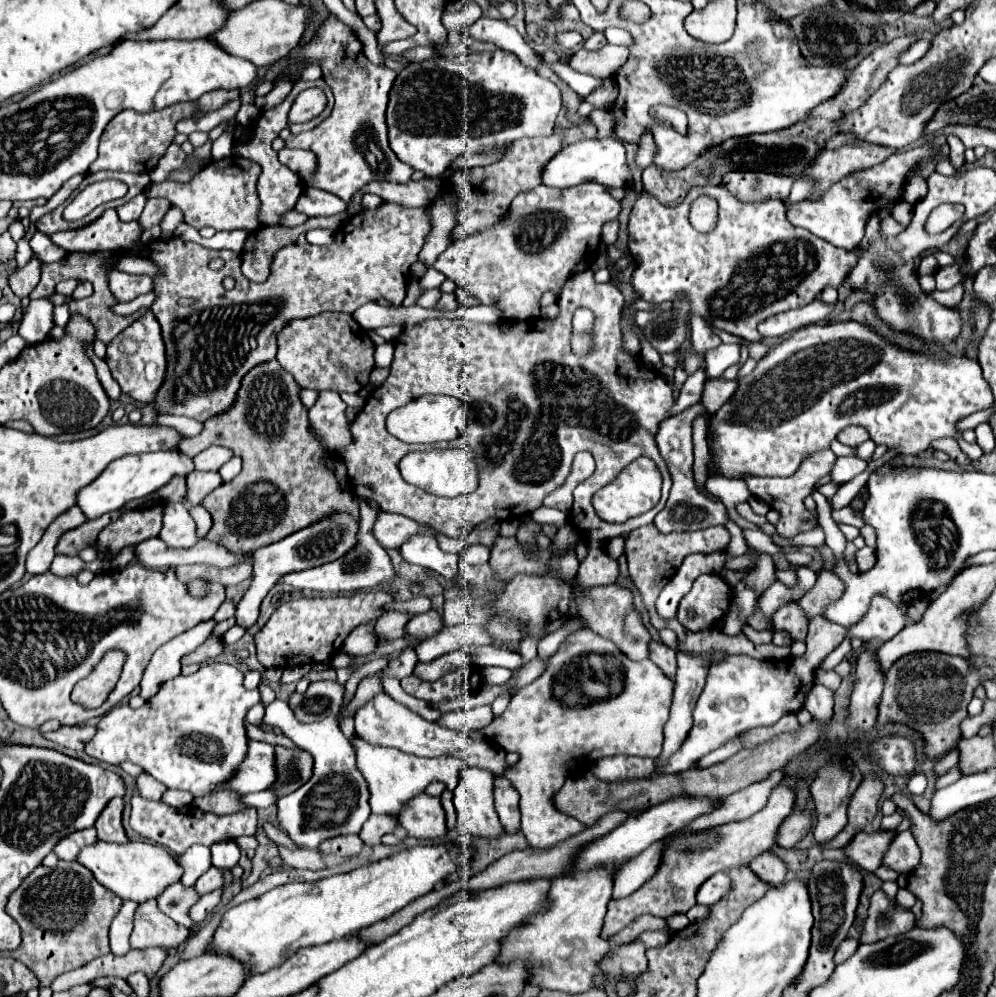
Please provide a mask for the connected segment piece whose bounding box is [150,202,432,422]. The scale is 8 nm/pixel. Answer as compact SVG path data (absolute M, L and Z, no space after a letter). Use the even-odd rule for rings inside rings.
M382 202L374 210L362 210L348 218L348 222L334 236L334 240L338 242L332 242L324 248L308 244L308 250L300 248L298 244L282 248L272 264L272 276L262 284L244 278L244 274L240 272L240 254L232 250L210 250L194 242L184 242L182 238L154 242L150 246L150 260L154 260L166 276L154 280L154 292L158 298L150 310L162 326L162 338L168 356L166 380L154 402L156 410L160 414L188 416L204 422L208 420L208 416L214 416L214 412L224 412L224 408L230 408L242 376L256 364L276 358L276 336L290 320L314 316L326 310L352 314L364 302L380 298L400 306L408 282L408 270L418 260L418 252L422 250L430 230L430 206L408 208L396 202ZM212 258L222 258L224 266L220 270L212 270L208 266ZM226 276L232 276L236 280L236 286L232 290L226 290L222 286L222 280ZM184 296L194 298L196 304L180 306L178 300Z

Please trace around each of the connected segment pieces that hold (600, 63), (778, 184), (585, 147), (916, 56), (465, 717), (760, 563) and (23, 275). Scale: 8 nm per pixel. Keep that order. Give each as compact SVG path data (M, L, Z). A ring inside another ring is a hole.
M606 44L596 52L584 52L584 48L580 48L578 52L572 54L572 68L598 78L610 78L612 74L616 74L620 66L624 66L628 56L630 50L622 46Z
M728 172L722 178L722 184L744 202L780 198L784 200L790 194L794 178L774 176L766 172Z
M604 138L604 140L580 140L576 144L564 146L558 156L554 156L548 162L548 168L544 170L544 184L554 188L570 188L582 182L598 182L610 188L624 188L632 184L628 162L626 162L626 150L624 144L616 138Z
M918 40L916 44L912 44L912 48L908 48L908 52L904 52L904 56L900 56L900 64L914 64L928 52L928 48L930 40Z
M482 706L482 708L474 708L474 710L466 710L466 712L450 712L444 714L438 724L442 724L444 728L452 728L452 730L476 730L476 728L484 728L492 722L494 714L490 710L490 706Z
M758 552L756 554L756 566L750 572L750 576L746 578L746 586L752 588L756 594L762 594L772 582L774 582L774 562L770 554Z
M34 256L24 268L12 270L12 274L8 276L10 290L20 298L28 296L36 288L36 284L40 282L40 268L42 268L42 262Z

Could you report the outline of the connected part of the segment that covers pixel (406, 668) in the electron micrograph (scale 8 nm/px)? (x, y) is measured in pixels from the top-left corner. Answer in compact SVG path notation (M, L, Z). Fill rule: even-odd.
M406 648L402 654L400 654L400 664L398 664L398 676L410 676L412 674L412 670L414 670L414 666L416 666L416 662L418 662L418 658L416 658L416 652L414 650L410 650L410 648Z

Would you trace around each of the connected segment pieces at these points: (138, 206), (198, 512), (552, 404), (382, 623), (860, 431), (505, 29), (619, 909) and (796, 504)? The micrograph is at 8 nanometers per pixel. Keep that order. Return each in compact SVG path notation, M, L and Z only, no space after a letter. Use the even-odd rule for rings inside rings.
M138 194L130 202L126 202L124 206L118 206L116 212L118 212L118 218L122 222L132 222L132 220L140 218L142 208L144 208L144 194Z
M192 506L192 508L190 508L190 516L192 516L194 522L196 522L196 534L198 534L198 538L204 538L206 532L212 528L212 518L210 518L210 514L208 514L202 506Z
M584 270L584 272L580 272L580 276L572 276L572 280L568 280L568 284L564 286L564 292L560 294L560 316L558 316L554 322L548 322L548 324L542 324L538 319L528 319L517 322L514 322L514 320L510 320L510 322L508 322L508 320L500 320L500 322L496 322L496 324L476 324L476 322L470 322L470 320L464 320L464 318L454 318L454 320L448 320L448 318L428 318L428 320L424 320L422 324L406 326L406 328L402 330L402 334L398 336L398 340L396 340L396 354L394 354L394 362L392 362L392 368L390 368L390 376L384 380L382 386L378 386L378 396L370 396L370 398L368 398L366 406L360 410L360 414L356 416L356 420L354 420L352 426L350 426L350 430L352 430L352 434L354 434L354 444L348 446L348 448L342 452L342 460L346 462L348 478L350 478L350 484L352 484L354 492L356 492L360 498L364 498L364 500L376 500L378 506L380 506L382 510L386 510L386 512L404 514L404 516L408 516L408 518L412 518L412 520L416 520L416 522L426 522L426 524L434 526L438 532L442 532L442 534L446 534L446 536L450 536L450 538L462 538L462 536L466 536L466 534L470 534L470 532L474 530L474 526L478 526L478 524L482 524L484 520L496 516L496 512L502 510L502 508L506 508L506 520L518 518L518 516L522 516L524 512L534 512L536 506L542 506L542 500L544 500L550 492L554 492L556 488L560 488L560 486L566 482L576 452L586 450L586 452L590 452L590 454L594 456L594 460L596 460L596 470L594 470L594 474L592 474L588 480L584 480L582 484L578 484L573 492L574 501L571 511L572 526L574 526L576 530L580 530L580 534L586 538L584 542L586 542L586 546L588 546L588 556L580 562L576 580L578 580L578 586L582 586L582 588L602 586L602 584L612 584L612 582L616 582L616 578L618 578L618 574L620 574L618 562L608 556L608 552L606 552L604 546L606 546L606 542L608 542L610 538L624 534L624 526L616 526L616 524L602 522L602 520L596 516L594 508L592 508L592 496L594 496L600 488L604 488L606 484L610 484L632 460L636 460L636 458L640 458L640 456L648 456L648 458L652 458L654 462L658 462L658 468L660 468L662 478L664 478L662 500L658 502L658 510L664 508L664 504L666 504L666 500L668 500L668 490L670 490L670 486L672 486L672 478L670 478L670 472L668 472L668 466L666 466L664 458L660 456L660 452L658 452L658 448L656 448L656 432L658 432L660 422L670 416L670 408L672 408L672 404L674 404L674 400L672 400L672 390L670 390L668 382L664 380L664 376L660 376L660 372L648 368L638 356L634 356L634 354L630 354L630 352L624 350L622 328L620 328L620 314L622 314L622 292L620 292L612 282L596 284L592 272L590 272L590 270ZM580 306L591 308L596 316L594 325L594 348L592 349L592 354L588 354L586 358L578 358L576 354L570 352L572 316L574 310L580 308ZM422 394L448 394L448 396L454 396L454 398L462 400L462 402L468 406L468 432L462 434L460 438L456 438L454 442L446 444L446 448L450 448L450 446L470 446L470 448L476 452L476 462L478 462L478 468L480 468L480 486L478 486L478 490L476 490L474 494L466 494L466 496L458 496L458 498L432 496L432 494L428 494L428 492L424 492L424 490L420 490L420 488L412 488L412 484L406 484L404 478L400 476L400 472L396 470L396 464L398 464L400 456L404 456L404 454L408 454L408 452L414 452L414 450L428 450L428 448L432 448L432 446L428 446L428 444L406 444L406 442L398 440L396 436L392 436L392 434L386 430L388 410L396 410L396 408L408 404L410 400L420 398Z
M388 612L388 614L382 614L382 618L378 618L378 622L374 622L372 630L374 634L378 634L380 640L384 642L392 642L396 638L402 638L402 628L404 624L410 620L412 616L410 614L400 614L400 612Z
M848 426L848 428L844 428L844 430L840 432L840 436L838 436L838 440L840 440L842 444L852 446L852 448L860 446L860 444L866 442L868 438L870 438L868 432L866 432L864 428L860 428L860 426Z
M480 18L476 24L472 24L466 34L474 40L482 40L482 42L492 42L500 48L512 50L514 54L520 56L520 60L524 60L524 64L538 68L544 64L544 60L540 56L536 56L530 48L530 44L526 44L526 40L520 36L520 32L516 28L512 28L508 22L504 20L492 20L492 18Z
M776 786L768 798L766 808L746 820L730 822L704 832L680 832L670 836L658 872L632 896L622 900L612 900L608 904L602 938L608 940L610 936L632 924L642 914L652 914L660 918L686 914L696 904L696 892L710 876L714 876L716 872L728 872L732 868L748 866L756 856L776 846L776 828L792 812L792 806L794 806L794 792L788 786Z
M818 450L814 454L808 454L804 460L802 460L802 468L796 470L796 474L792 474L790 478L768 478L768 476L744 476L742 480L746 482L748 490L752 492L752 496L764 500L772 510L776 510L780 514L780 520L776 524L776 532L778 536L782 538L794 538L796 534L802 534L802 532L808 532L808 530L814 530L818 526L818 512L816 510L808 510L804 506L804 498L812 494L814 486L832 470L834 466L834 452L832 450Z

